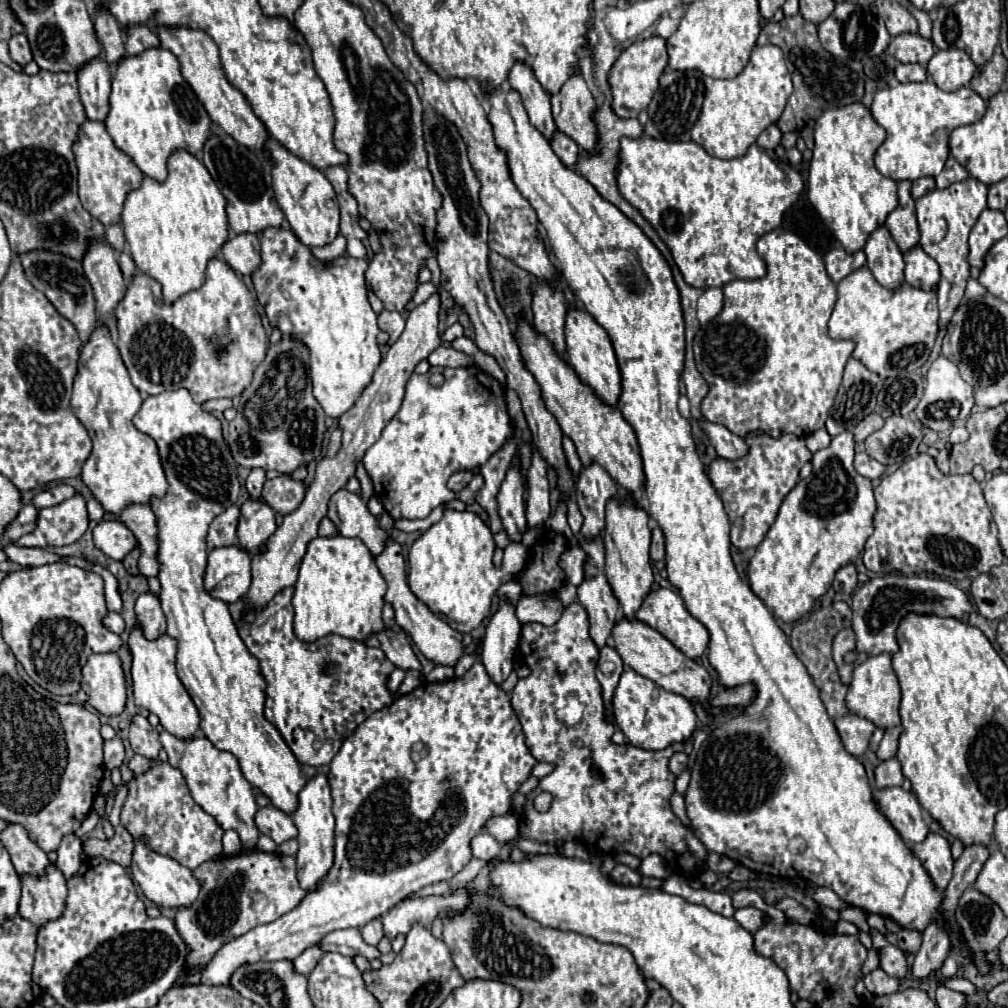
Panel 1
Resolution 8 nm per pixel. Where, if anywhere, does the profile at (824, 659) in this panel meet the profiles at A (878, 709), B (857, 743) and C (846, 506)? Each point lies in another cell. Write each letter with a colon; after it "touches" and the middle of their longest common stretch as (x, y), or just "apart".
A: touches (844, 699)
B: touches (840, 716)
C: touches (803, 618)

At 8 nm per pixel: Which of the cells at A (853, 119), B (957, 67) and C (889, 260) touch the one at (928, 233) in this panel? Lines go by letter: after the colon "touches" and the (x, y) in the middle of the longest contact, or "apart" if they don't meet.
A: apart
B: apart
C: apart

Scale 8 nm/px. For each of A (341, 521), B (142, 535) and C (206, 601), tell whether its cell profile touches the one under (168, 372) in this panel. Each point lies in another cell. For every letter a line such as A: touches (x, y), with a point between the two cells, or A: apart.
A: apart
B: apart
C: touches (176, 389)

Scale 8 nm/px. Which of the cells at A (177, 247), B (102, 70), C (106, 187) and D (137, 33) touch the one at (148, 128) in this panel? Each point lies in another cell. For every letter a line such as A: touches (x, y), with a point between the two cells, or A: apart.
A: touches (166, 164)
B: touches (108, 95)
C: touches (122, 150)
D: touches (142, 51)

